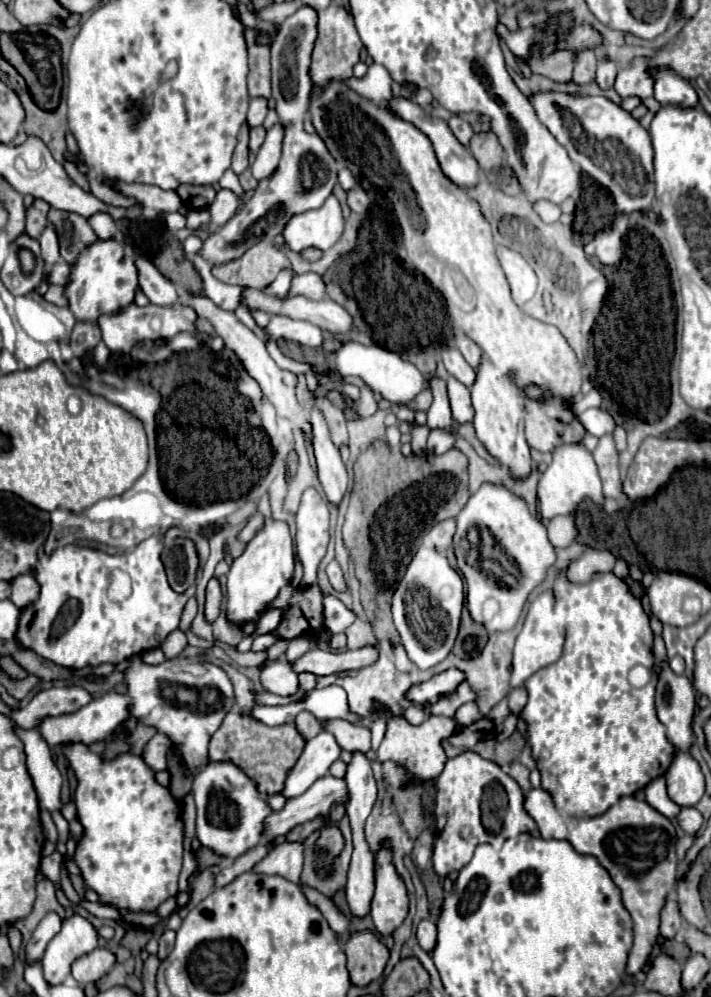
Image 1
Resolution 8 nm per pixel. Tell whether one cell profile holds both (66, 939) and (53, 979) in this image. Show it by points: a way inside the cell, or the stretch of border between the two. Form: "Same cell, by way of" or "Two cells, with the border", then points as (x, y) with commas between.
Same cell, by way of (57, 977)

